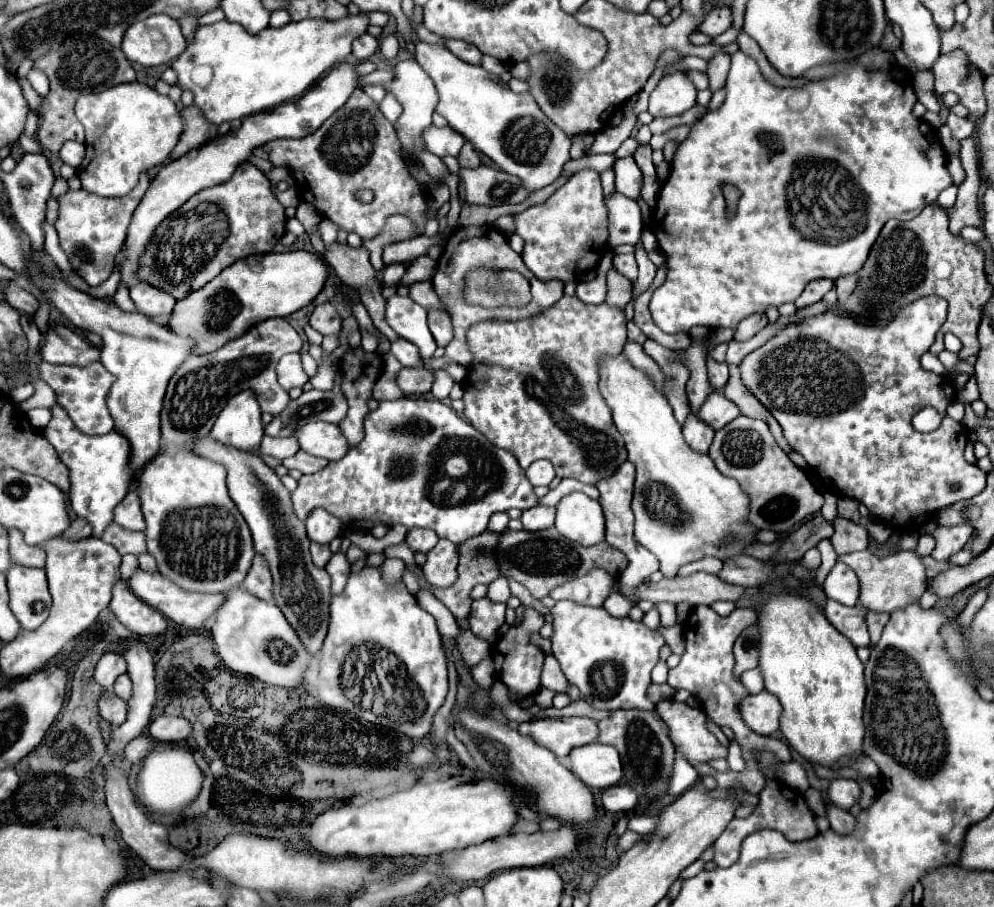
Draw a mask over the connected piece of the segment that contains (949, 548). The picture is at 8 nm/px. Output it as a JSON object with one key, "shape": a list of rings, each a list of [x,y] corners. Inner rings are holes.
{"shape":[[[969,524],[961,526],[937,526],[931,536],[937,540],[935,550],[931,552],[931,558],[937,562],[949,560],[953,554],[963,550],[967,540],[973,536],[973,528]]]}

